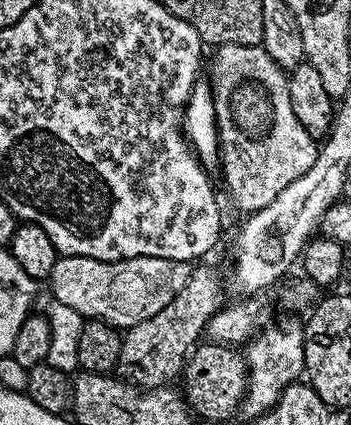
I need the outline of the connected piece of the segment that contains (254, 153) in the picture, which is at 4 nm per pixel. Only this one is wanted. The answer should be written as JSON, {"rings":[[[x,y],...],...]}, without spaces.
{"rings":[[[220,45],[213,50],[214,66],[210,69],[214,95],[214,114],[218,124],[220,173],[226,176],[226,185],[234,201],[249,215],[268,207],[288,183],[300,179],[316,163],[319,142],[308,135],[304,123],[292,111],[290,82],[287,70],[282,69],[268,55],[262,45]]]}

